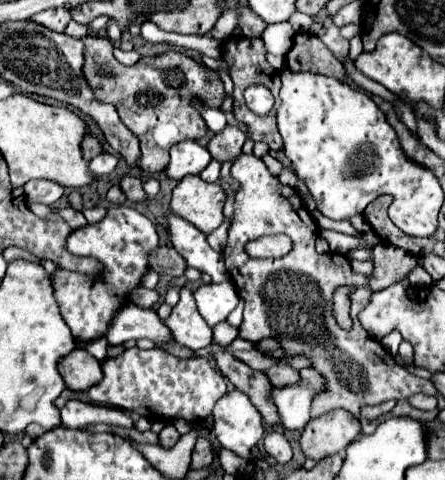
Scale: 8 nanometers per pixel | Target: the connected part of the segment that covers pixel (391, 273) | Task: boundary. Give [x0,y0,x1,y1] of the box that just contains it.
[368,242,416,292]

